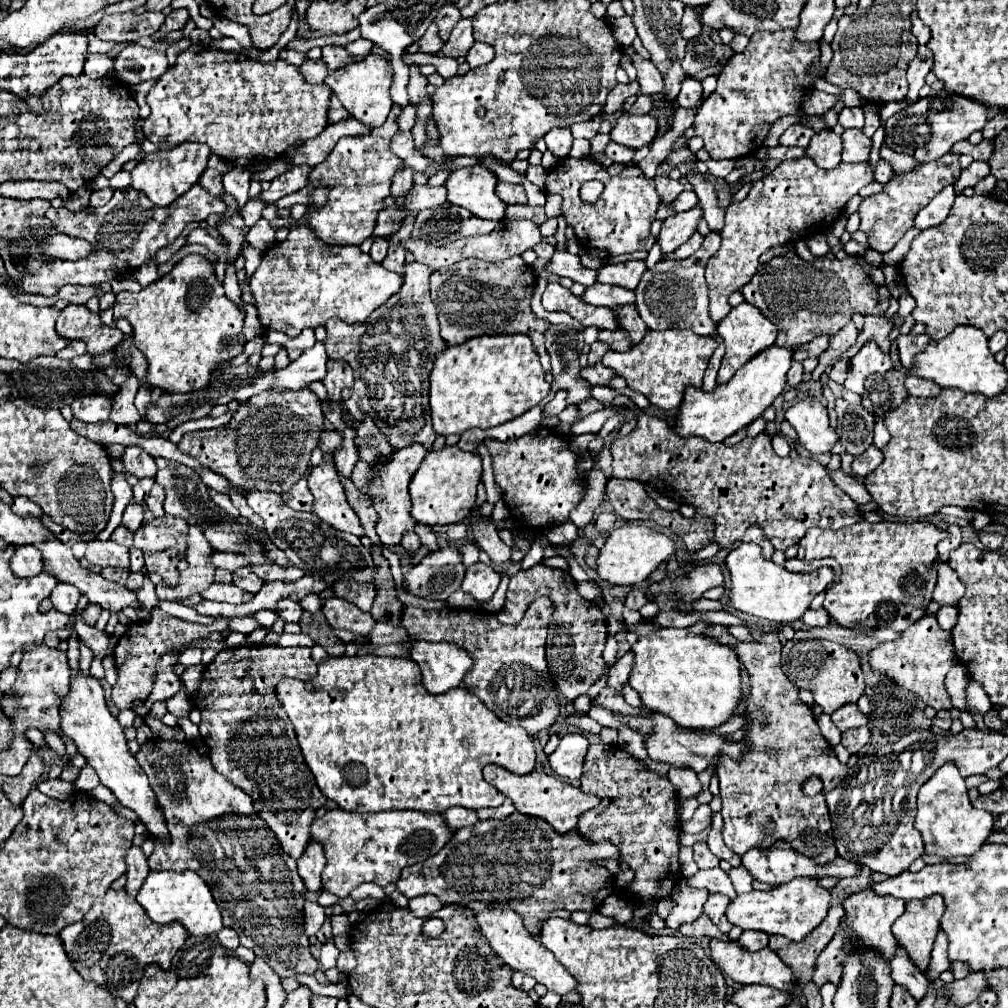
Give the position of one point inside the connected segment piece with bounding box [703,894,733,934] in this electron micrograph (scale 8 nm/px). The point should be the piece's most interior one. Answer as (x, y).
(715, 907)

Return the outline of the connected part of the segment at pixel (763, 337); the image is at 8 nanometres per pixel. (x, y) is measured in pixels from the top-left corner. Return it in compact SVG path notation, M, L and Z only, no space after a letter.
M743 302L735 308L731 308L731 312L719 322L717 326L719 330L719 336L723 338L725 346L727 346L727 352L723 356L723 362L721 362L721 368L719 368L719 374L717 374L717 382L719 384L725 384L733 378L733 374L743 366L747 364L747 360L751 360L753 356L757 356L759 352L767 350L771 344L775 344L775 338L777 338L777 328L775 324L771 324L755 306Z

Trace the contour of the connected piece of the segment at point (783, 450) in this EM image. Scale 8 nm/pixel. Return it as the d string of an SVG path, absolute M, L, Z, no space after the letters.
M783 434L773 436L773 450L775 450L777 456L789 456L791 448L789 448L789 442L787 442L787 438Z

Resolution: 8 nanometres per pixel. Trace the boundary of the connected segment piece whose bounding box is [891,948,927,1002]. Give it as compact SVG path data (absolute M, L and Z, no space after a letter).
M897 948L897 954L891 960L891 978L895 980L895 984L901 984L913 996L913 1000L917 1000L917 1002L927 992L925 974L909 964L909 960L907 960L905 952L901 952L901 948Z

